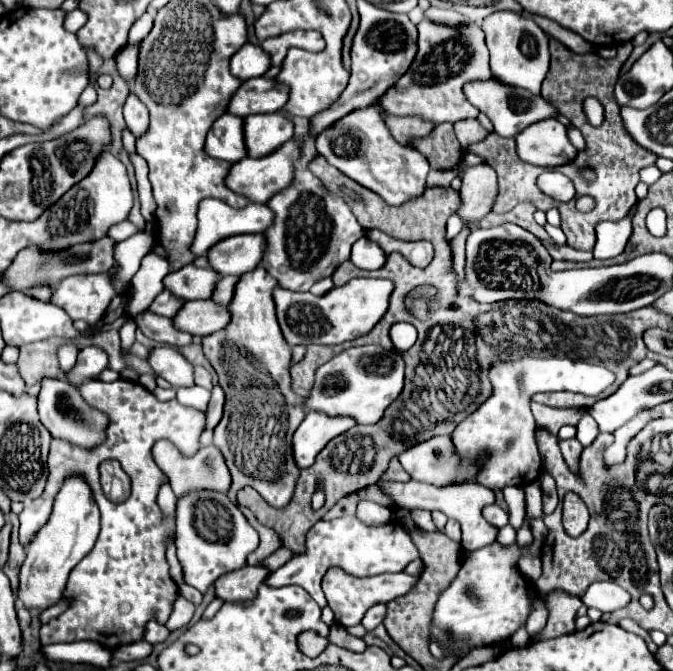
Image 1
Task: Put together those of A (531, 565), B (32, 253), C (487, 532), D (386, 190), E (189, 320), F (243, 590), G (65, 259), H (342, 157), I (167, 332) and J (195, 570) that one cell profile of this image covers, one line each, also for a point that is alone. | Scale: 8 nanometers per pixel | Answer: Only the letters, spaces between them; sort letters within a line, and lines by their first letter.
A
B G
C
D H
E
F
I
J

